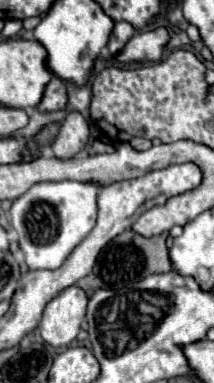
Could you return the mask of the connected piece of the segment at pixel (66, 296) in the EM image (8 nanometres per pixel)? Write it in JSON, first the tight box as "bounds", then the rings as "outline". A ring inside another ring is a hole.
{"bounds":[39,286,87,348],"outline":[[[69,286],[61,290],[43,310],[39,322],[39,332],[43,340],[55,348],[67,346],[77,338],[81,322],[85,318],[87,294],[79,286]]]}

